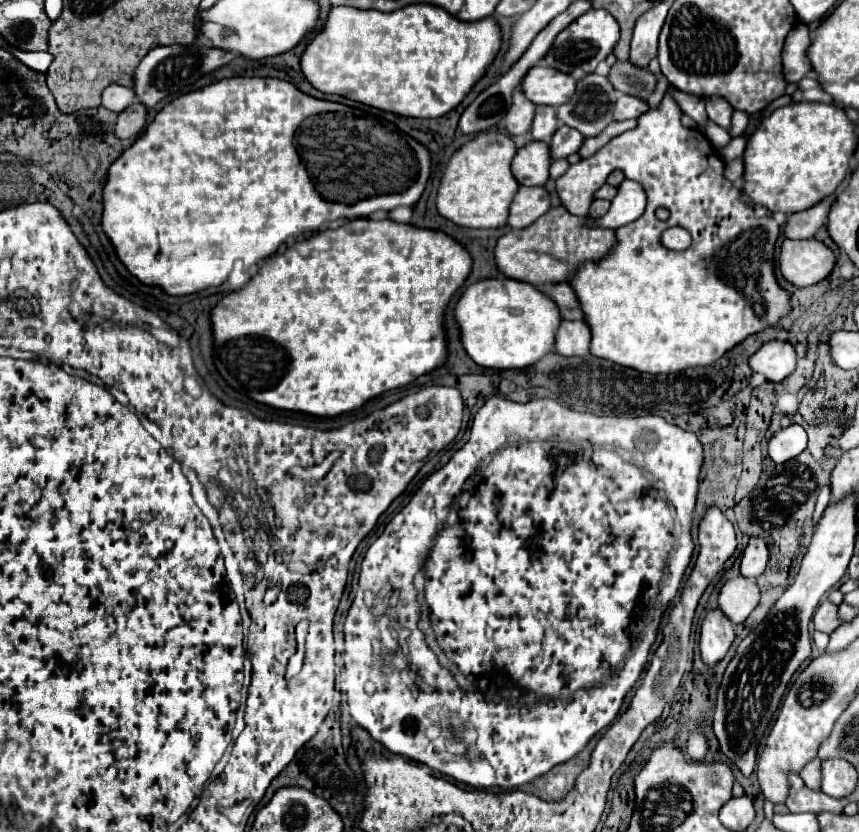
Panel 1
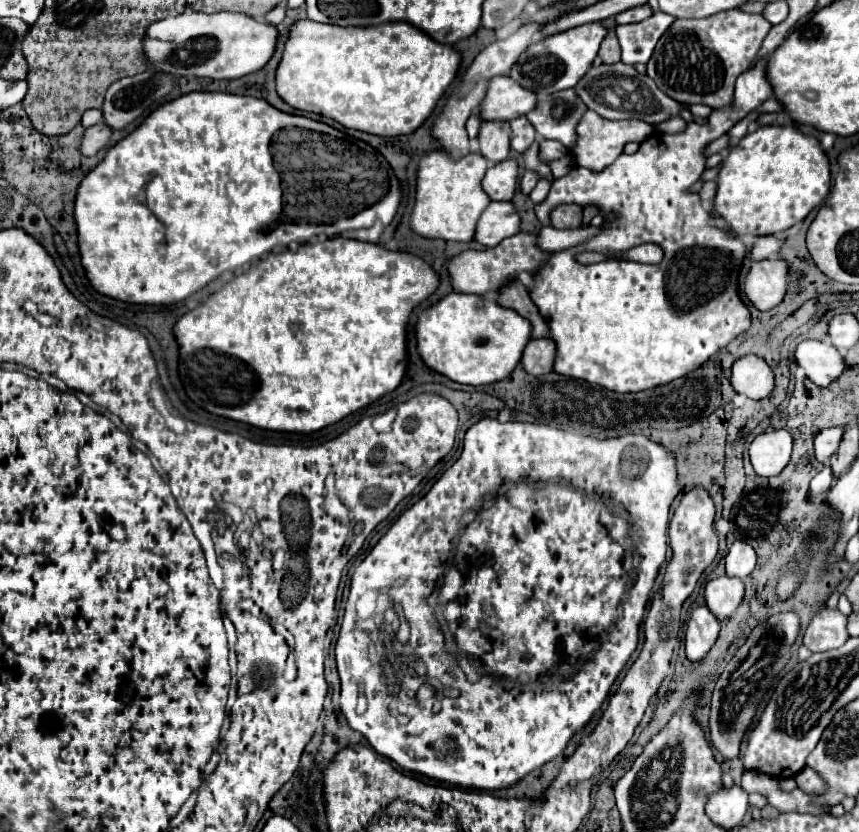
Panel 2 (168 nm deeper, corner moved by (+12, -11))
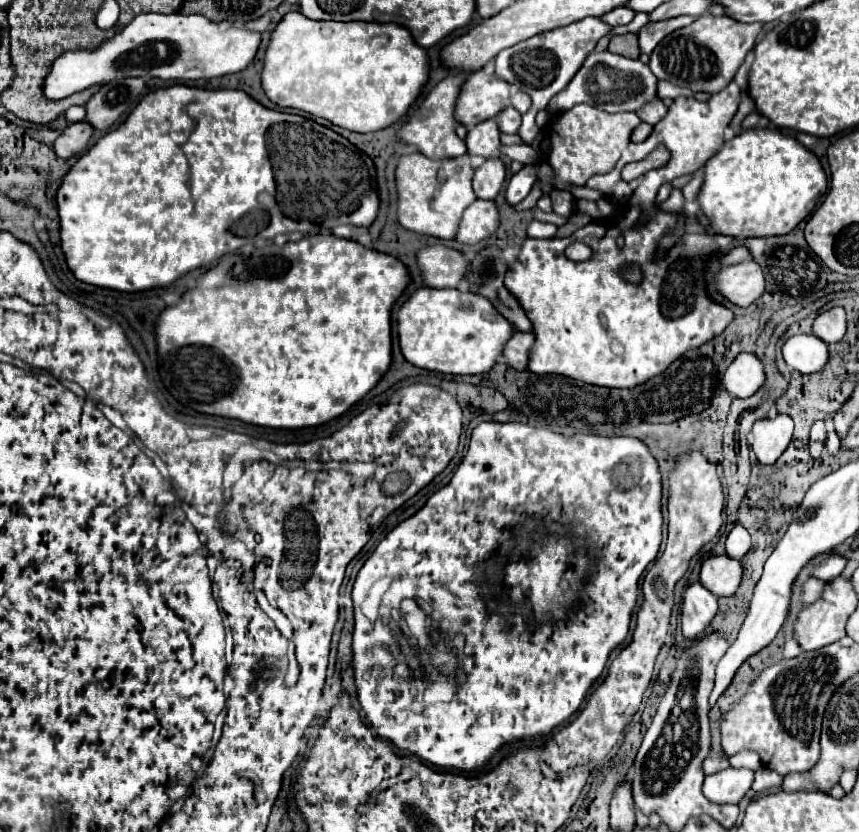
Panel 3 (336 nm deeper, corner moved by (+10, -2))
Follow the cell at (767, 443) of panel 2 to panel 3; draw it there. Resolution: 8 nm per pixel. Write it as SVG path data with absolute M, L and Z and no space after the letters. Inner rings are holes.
M787 414L763 418L753 424L751 448L761 464L775 464L787 450L793 434L793 420Z

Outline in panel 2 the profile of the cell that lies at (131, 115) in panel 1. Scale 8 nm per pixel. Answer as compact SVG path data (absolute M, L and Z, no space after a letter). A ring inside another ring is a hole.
M99 123L99 125L93 125L85 131L85 137L83 137L83 145L81 145L81 151L91 157L91 155L97 155L111 139L111 133L113 129L107 125L107 123Z

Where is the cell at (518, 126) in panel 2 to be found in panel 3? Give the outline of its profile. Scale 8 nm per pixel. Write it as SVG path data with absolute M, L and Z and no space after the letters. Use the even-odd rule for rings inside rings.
M507 106L507 108L503 108L503 112L499 112L497 124L499 124L501 132L505 132L505 134L517 134L519 124L521 124L521 114L515 112L515 108Z

